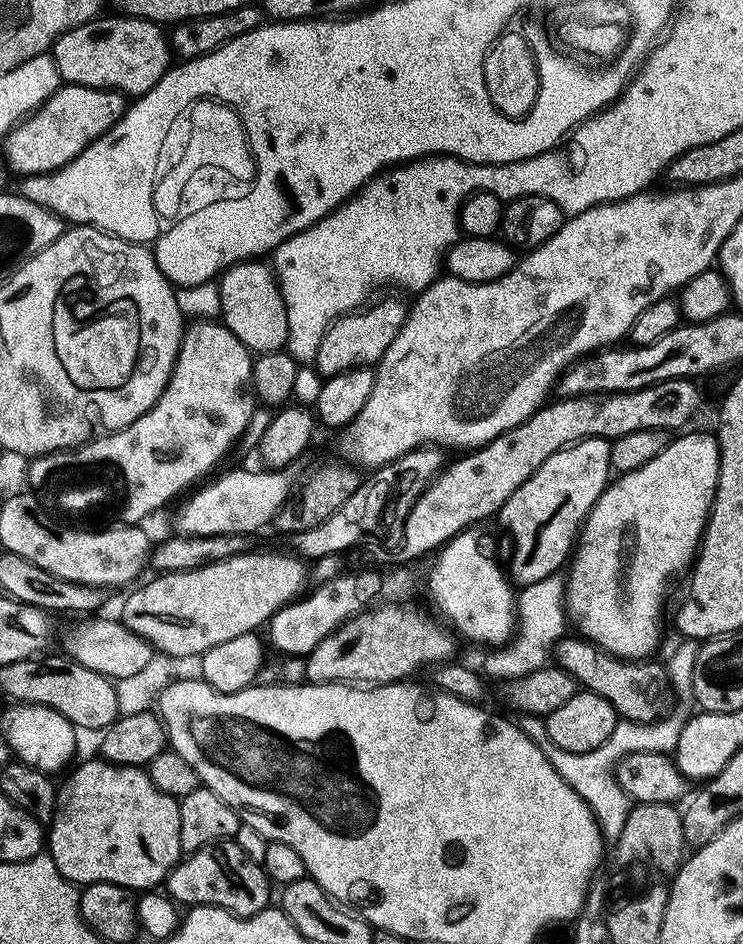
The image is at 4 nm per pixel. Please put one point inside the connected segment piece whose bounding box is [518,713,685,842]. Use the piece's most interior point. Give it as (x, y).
(593, 774)

